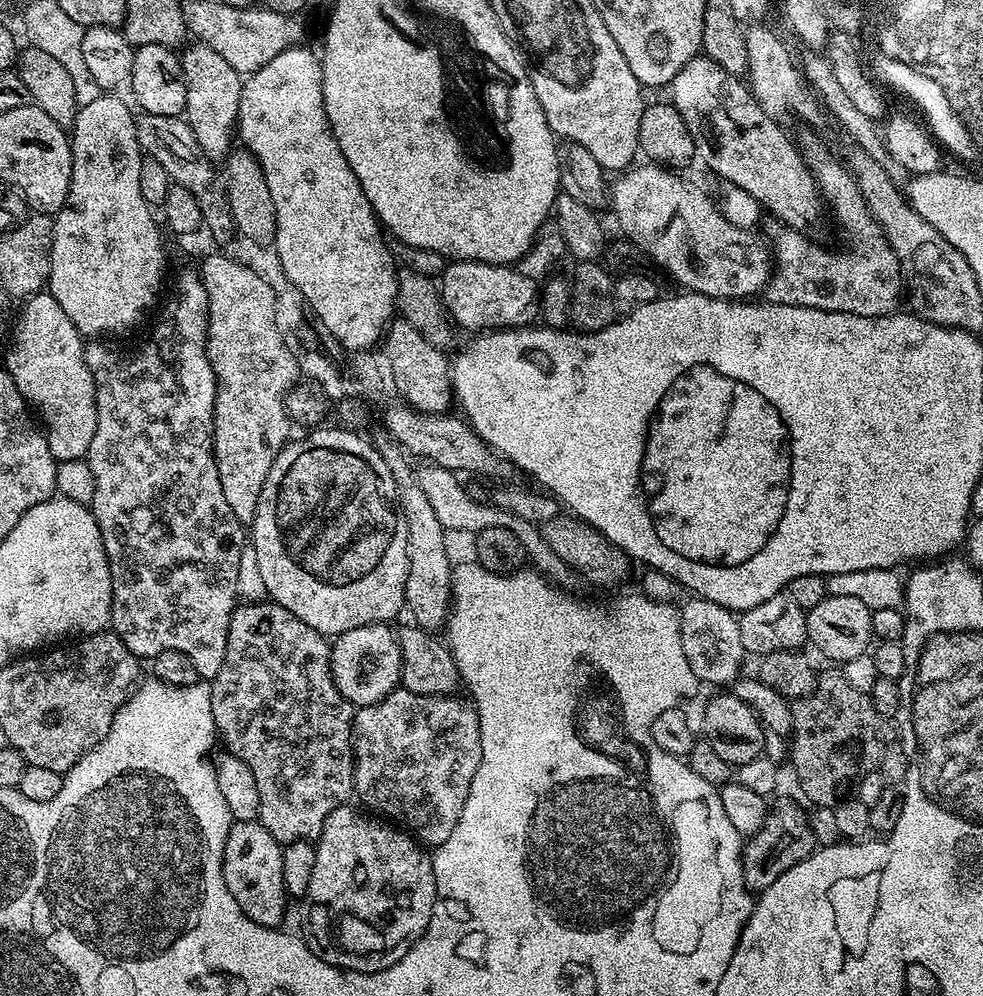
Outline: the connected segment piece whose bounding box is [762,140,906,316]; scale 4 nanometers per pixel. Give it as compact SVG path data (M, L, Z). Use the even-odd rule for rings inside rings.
M812 140L806 150L806 163L816 184L820 188L820 194L825 205L832 207L844 236L848 239L849 252L831 252L820 244L815 244L810 237L804 236L803 231L780 226L776 233L770 236L770 247L774 257L772 277L768 279L762 296L770 304L789 304L790 306L806 306L814 310L830 310L831 312L849 312L859 316L891 316L901 307L900 296L905 295L906 285L904 274L900 271L900 263L890 246L890 242L884 237L884 231L873 218L867 202L856 185L856 178L844 167L839 159L836 160L819 144Z

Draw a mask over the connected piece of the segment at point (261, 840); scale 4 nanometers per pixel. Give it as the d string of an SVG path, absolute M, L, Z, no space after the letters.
M259 819L238 820L228 831L224 847L222 874L234 902L250 920L267 928L280 928L283 925L284 911L288 908L290 897L282 882L283 847L262 826Z

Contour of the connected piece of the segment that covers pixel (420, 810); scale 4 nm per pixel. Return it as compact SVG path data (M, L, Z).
M400 686L386 698L365 708L356 708L352 718L352 787L355 795L360 795L365 809L381 812L376 814L395 822L428 846L446 842L454 826L458 826L462 806L466 806L470 794L470 782L474 782L474 774L478 774L482 762L480 720L475 707L467 699L456 698L452 694L423 696Z

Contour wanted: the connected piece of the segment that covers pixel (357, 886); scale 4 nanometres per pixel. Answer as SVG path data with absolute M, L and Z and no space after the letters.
M352 806L336 808L326 818L326 822L320 831L320 839L315 841L314 874L310 874L310 886L306 897L306 903L308 903L308 936L306 935L306 943L309 950L314 954L318 954L318 958L322 958L322 962L326 962L330 966L342 968L345 972L377 972L394 966L394 962L401 960L420 941L420 936L428 929L428 923L438 897L431 855L427 851L424 853L423 850L425 851L425 849L407 831L401 830L391 823L381 822L363 811L360 812L355 812Z

